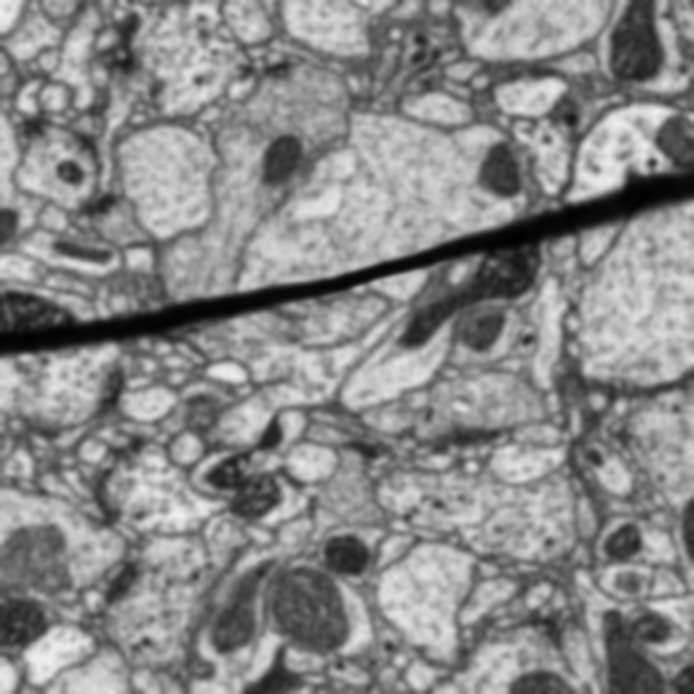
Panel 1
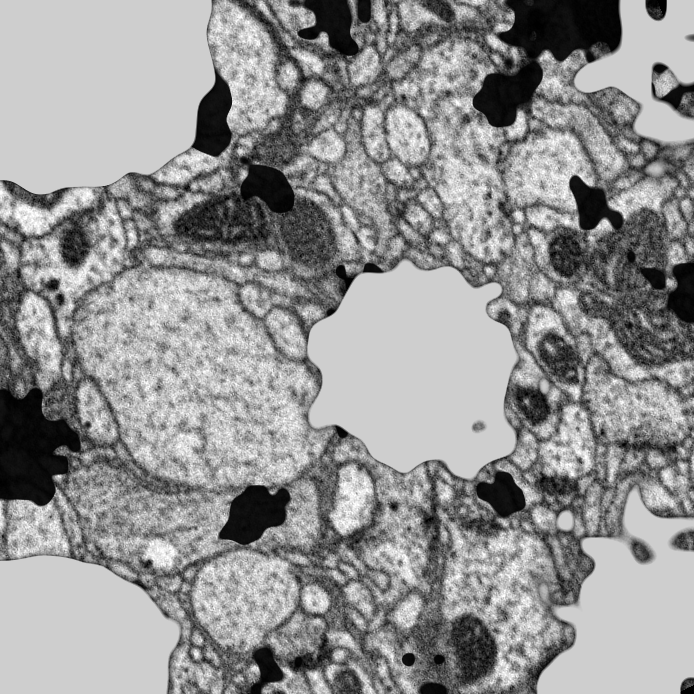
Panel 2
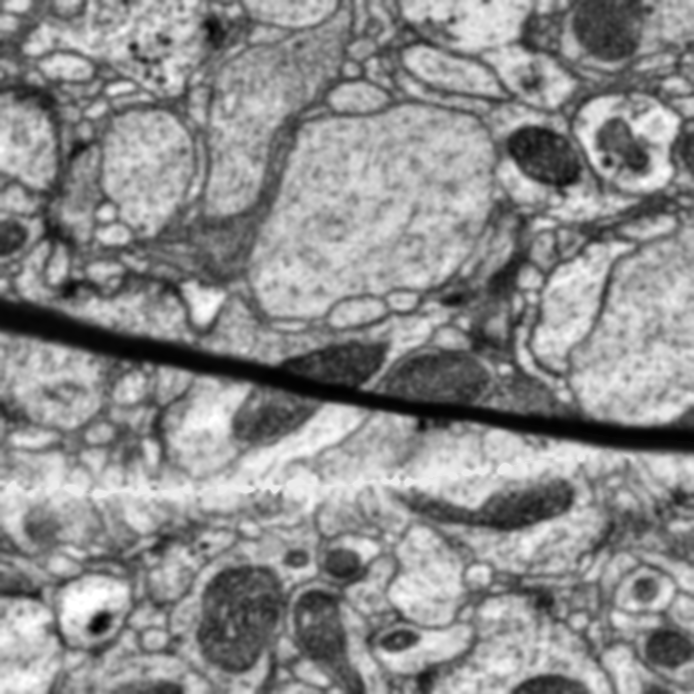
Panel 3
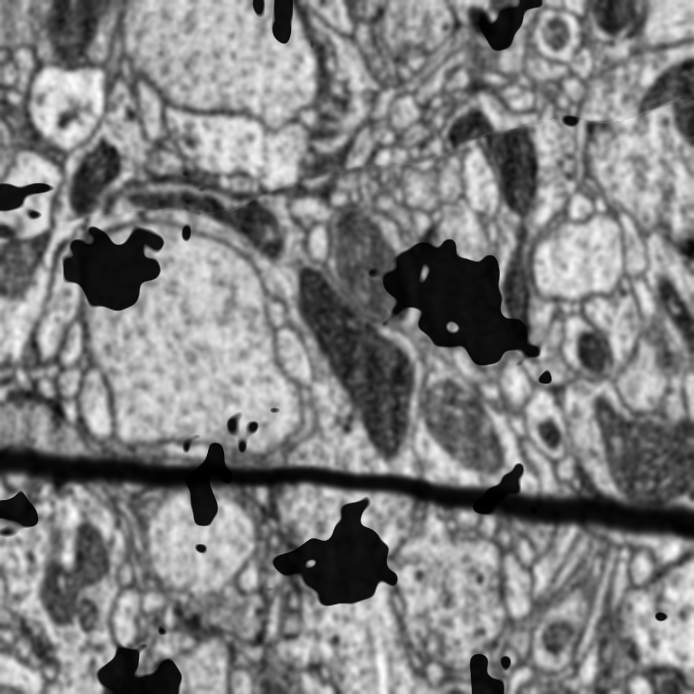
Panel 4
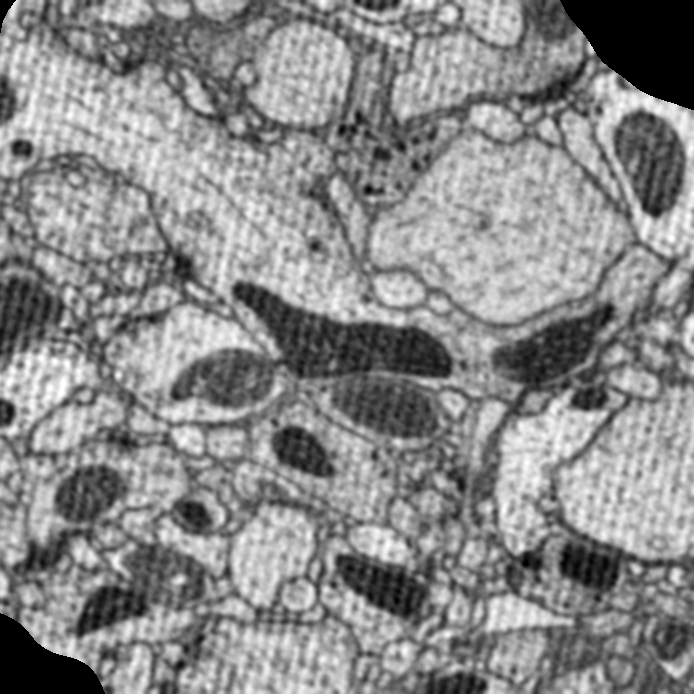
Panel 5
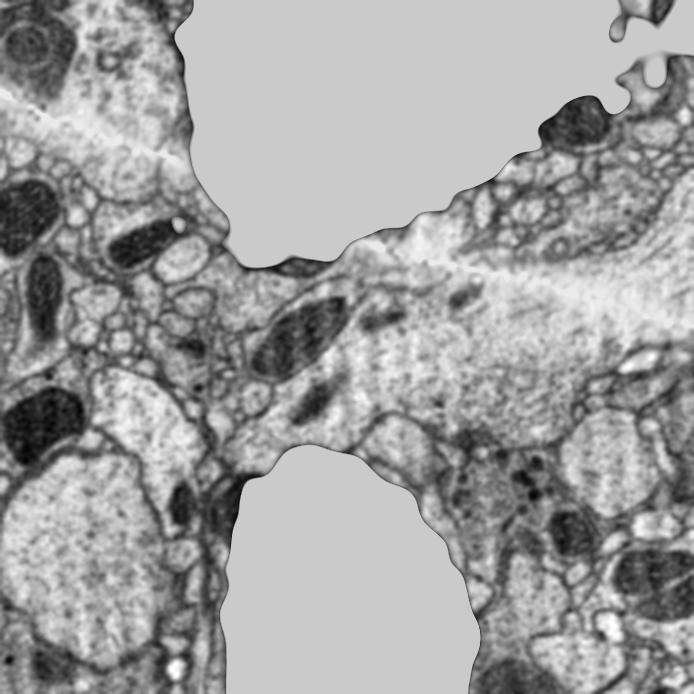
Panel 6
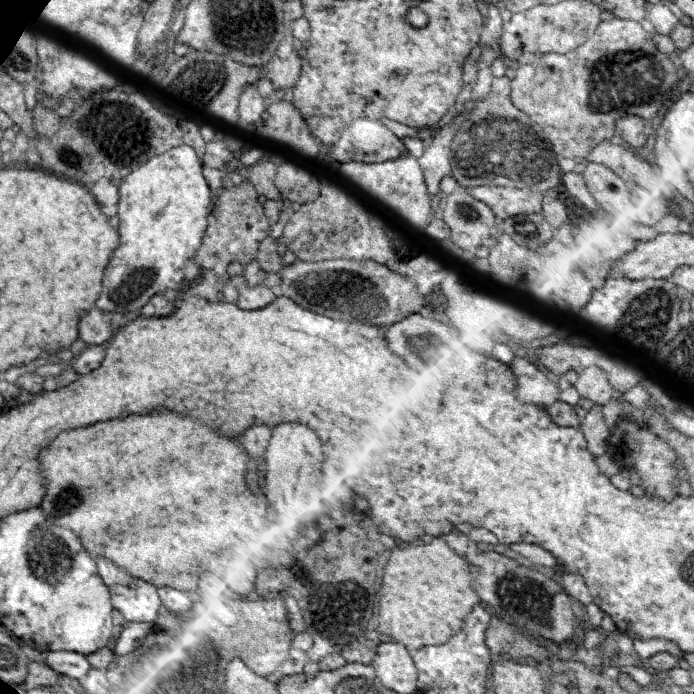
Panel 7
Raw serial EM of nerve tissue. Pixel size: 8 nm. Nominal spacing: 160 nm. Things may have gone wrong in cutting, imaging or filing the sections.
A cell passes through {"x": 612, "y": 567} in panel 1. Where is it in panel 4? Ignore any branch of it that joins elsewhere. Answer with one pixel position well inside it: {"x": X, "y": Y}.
{"x": 555, "y": 34}

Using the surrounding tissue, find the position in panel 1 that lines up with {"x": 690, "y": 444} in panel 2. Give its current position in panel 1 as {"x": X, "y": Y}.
{"x": 104, "y": 621}

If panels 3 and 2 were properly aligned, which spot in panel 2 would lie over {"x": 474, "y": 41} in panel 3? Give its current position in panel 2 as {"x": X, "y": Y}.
{"x": 2, "y": 356}

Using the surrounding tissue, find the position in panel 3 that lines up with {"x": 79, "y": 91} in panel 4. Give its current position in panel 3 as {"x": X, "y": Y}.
{"x": 639, "y": 153}

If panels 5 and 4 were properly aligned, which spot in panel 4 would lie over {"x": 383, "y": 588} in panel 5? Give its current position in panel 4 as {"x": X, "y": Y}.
{"x": 512, "y": 159}

